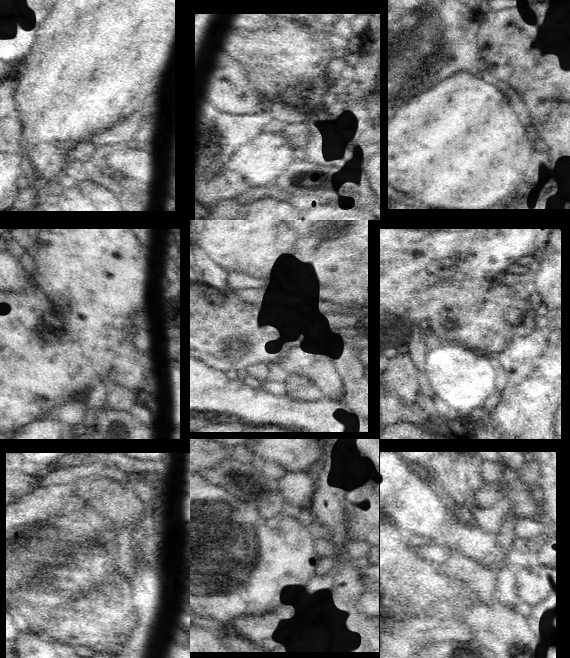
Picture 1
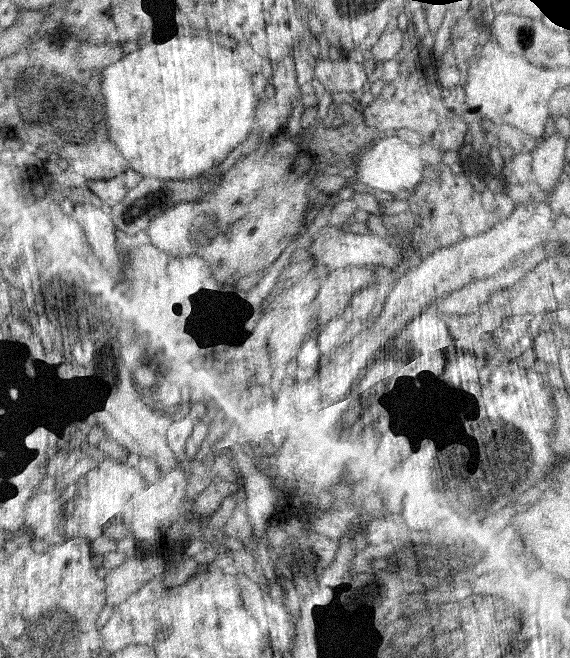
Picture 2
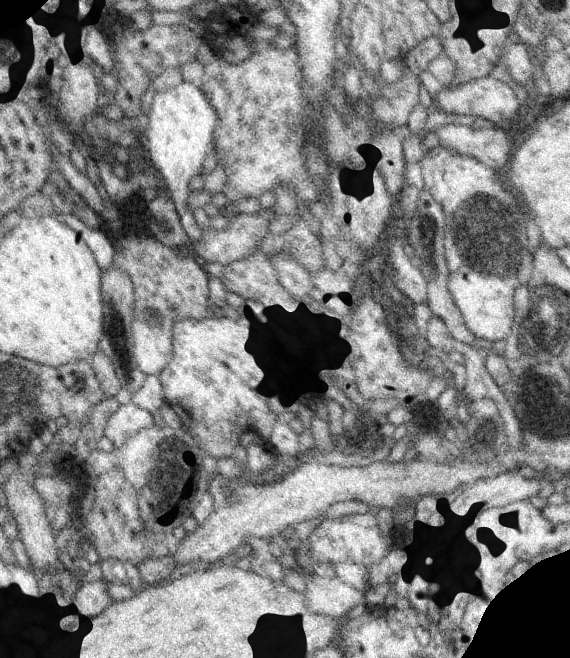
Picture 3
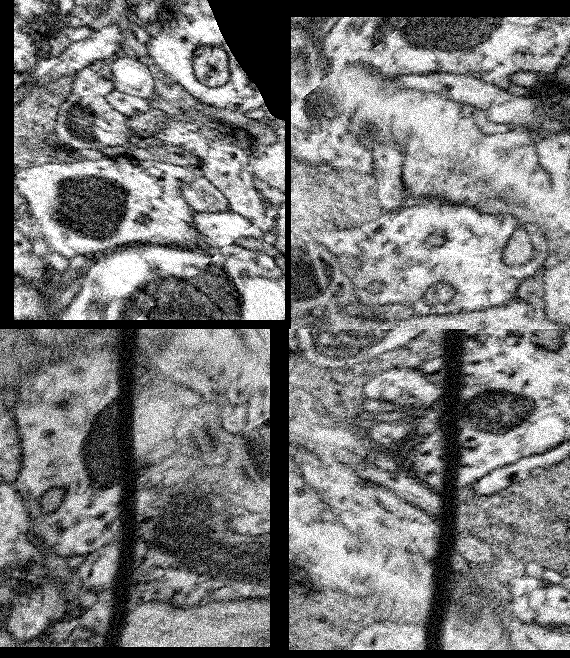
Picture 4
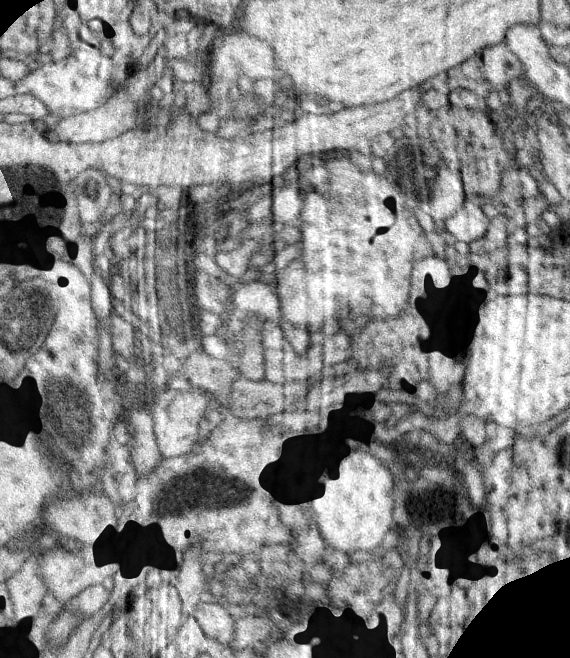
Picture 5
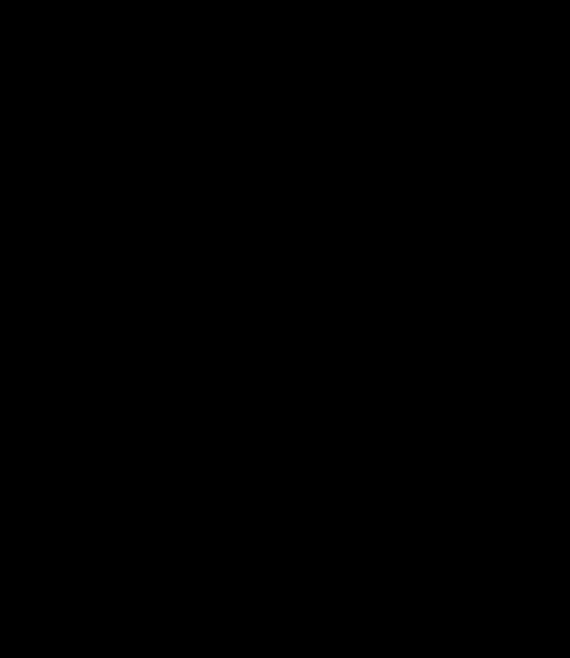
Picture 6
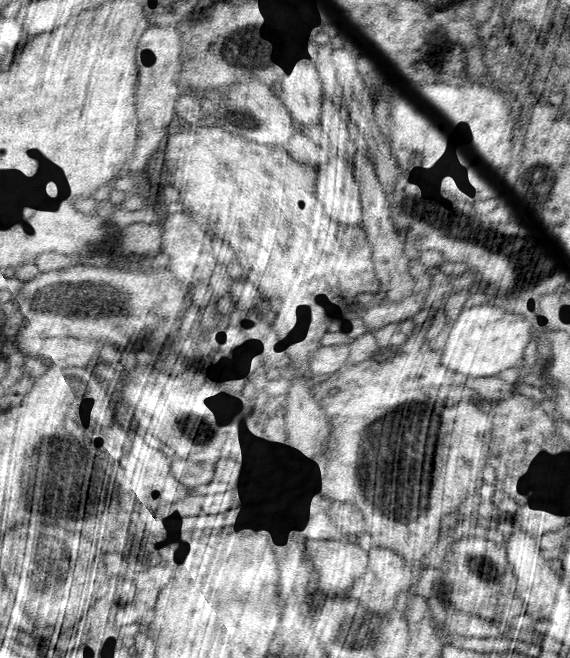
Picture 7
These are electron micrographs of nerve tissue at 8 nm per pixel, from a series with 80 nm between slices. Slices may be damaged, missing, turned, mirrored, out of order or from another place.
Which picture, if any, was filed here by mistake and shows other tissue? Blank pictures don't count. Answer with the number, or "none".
4

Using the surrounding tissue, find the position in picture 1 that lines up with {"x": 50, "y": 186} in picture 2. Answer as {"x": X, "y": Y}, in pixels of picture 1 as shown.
{"x": 301, "y": 103}

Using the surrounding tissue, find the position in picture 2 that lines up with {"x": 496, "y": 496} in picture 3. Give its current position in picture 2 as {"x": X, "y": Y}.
{"x": 252, "y": 602}

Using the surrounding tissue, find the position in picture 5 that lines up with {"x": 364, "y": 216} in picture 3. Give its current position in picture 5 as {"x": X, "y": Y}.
{"x": 179, "y": 422}

